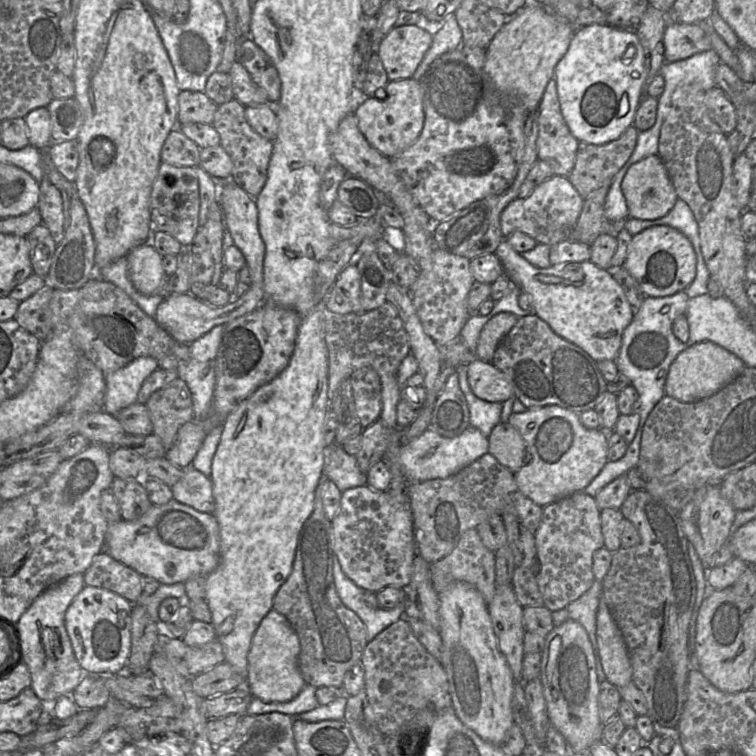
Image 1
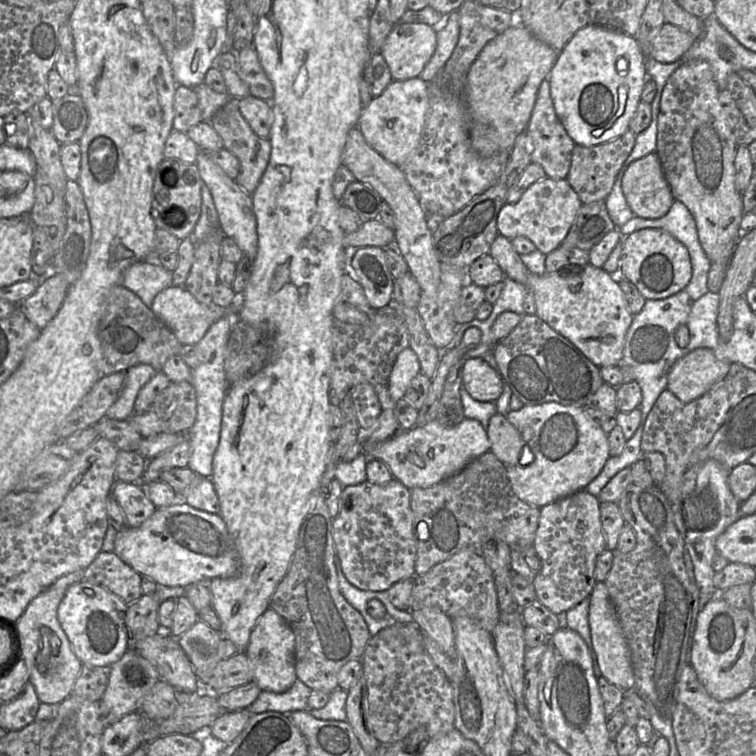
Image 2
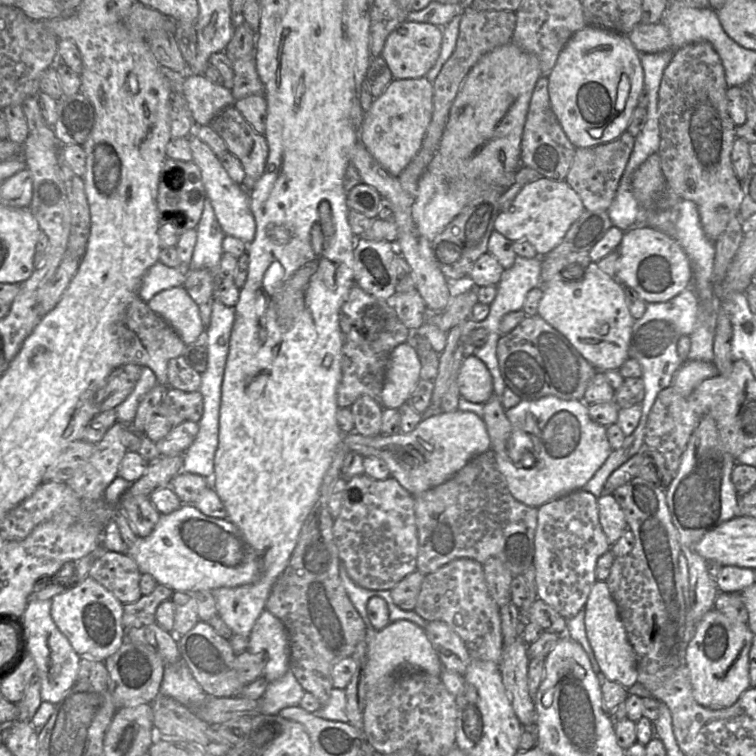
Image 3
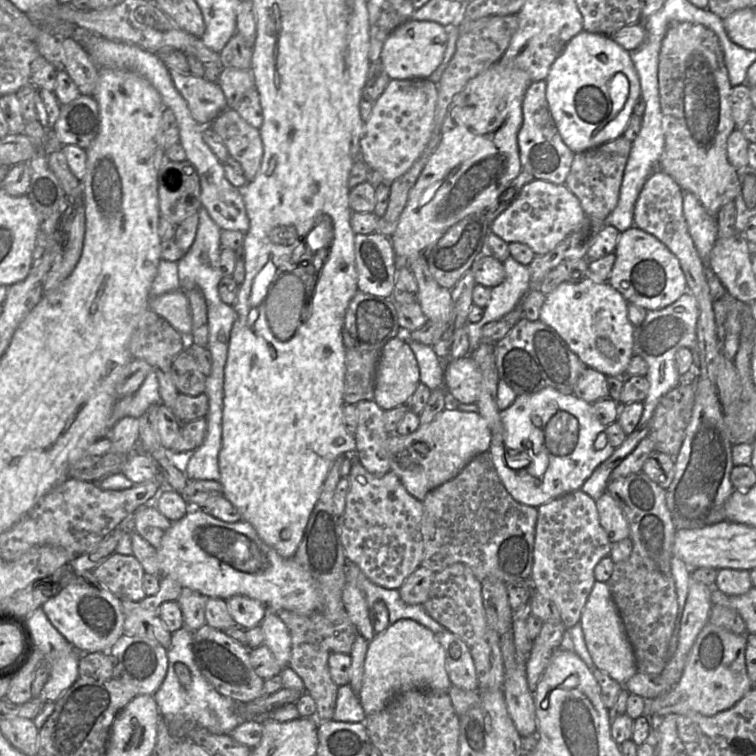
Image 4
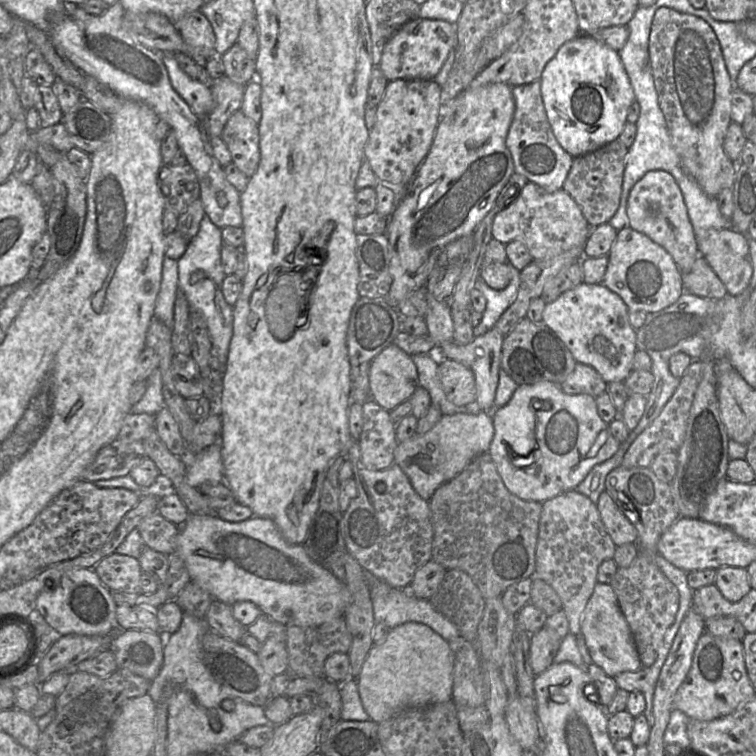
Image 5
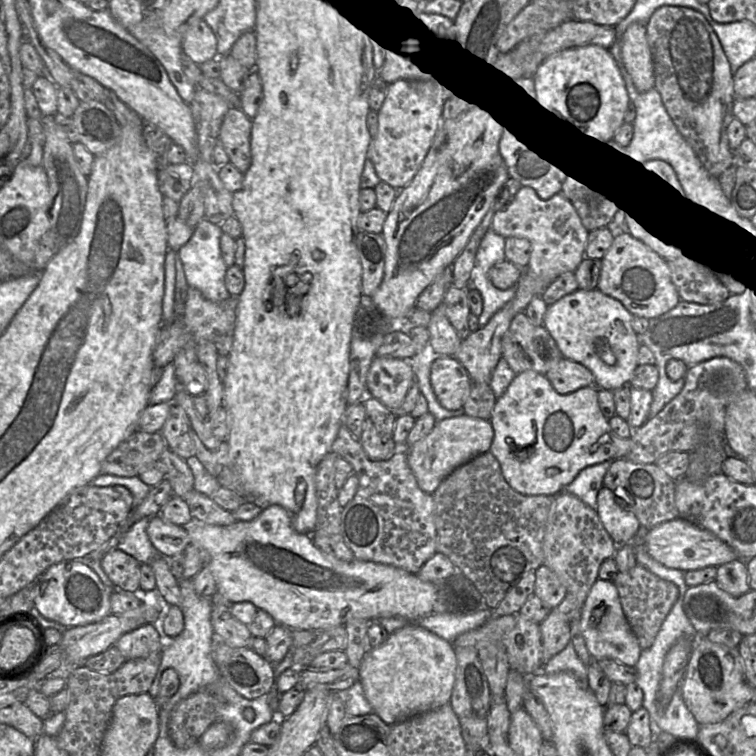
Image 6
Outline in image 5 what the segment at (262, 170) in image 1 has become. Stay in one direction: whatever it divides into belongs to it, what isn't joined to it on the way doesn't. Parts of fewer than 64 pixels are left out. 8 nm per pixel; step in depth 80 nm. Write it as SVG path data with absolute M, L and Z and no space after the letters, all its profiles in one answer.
M237 110L227 120L221 138L231 154L232 162L250 178L260 160L258 124Z

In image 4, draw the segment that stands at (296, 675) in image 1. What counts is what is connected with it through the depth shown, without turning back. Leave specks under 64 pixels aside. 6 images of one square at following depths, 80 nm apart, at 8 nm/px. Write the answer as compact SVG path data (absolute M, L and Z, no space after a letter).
M267 612L260 627L264 635L263 644L266 645L280 666L287 667L291 656L291 636L286 625L277 613Z

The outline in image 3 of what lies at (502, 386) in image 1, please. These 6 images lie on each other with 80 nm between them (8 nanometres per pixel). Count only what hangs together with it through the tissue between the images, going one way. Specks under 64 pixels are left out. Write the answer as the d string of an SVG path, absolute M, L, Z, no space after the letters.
M476 356L462 361L457 384L460 396L472 403L486 403L493 396L493 378L486 365Z

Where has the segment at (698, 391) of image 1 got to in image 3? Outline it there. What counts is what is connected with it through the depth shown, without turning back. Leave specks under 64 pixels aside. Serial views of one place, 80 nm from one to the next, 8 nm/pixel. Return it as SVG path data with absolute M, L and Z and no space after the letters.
M686 360L675 373L672 386L683 396L690 395L704 380L719 375L713 362Z

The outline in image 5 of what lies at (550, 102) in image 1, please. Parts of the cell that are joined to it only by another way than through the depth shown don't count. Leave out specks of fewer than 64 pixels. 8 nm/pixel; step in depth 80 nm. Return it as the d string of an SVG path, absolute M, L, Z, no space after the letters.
M539 80L512 87L515 111L506 137L506 146L514 162L515 173L525 176L547 192L561 190L573 159L557 141L547 117Z

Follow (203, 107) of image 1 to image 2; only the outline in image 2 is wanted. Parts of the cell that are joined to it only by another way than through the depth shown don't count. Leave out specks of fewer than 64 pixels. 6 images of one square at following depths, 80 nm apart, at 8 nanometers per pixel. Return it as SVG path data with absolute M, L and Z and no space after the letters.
M177 85L174 96L173 129L186 133L202 121L195 91L192 88Z

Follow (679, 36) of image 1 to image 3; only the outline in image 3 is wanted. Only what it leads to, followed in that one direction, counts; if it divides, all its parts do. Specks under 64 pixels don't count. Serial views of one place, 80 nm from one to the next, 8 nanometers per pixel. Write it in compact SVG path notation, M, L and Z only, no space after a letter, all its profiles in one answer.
M662 22L638 23L627 37L640 53L657 53L671 47L669 30Z

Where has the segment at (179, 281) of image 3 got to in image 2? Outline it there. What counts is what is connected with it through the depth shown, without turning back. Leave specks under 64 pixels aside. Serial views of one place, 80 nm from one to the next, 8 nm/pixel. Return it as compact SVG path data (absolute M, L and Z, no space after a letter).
M137 262L125 272L122 285L151 308L155 296L172 285L172 271L165 269L160 263Z

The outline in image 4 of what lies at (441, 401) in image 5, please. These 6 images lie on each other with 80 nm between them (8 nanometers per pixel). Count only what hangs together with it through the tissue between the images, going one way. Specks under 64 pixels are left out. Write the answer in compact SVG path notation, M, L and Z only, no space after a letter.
M408 341L418 363L420 383L431 391L444 386L444 361L436 355L433 347Z

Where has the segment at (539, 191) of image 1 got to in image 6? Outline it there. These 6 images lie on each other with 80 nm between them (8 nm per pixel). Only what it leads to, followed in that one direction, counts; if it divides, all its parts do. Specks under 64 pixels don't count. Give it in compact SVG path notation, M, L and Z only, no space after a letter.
M522 186L514 199L495 213L491 229L504 238L529 240L532 252L526 271L551 283L565 272L575 272L585 257L589 236L576 209L562 193L542 199L529 186Z

